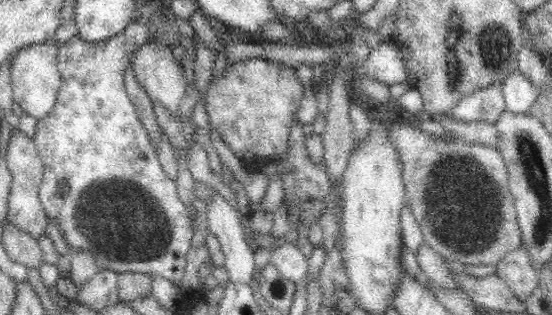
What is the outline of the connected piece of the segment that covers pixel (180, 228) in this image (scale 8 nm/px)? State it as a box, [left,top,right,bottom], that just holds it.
[31,19,196,291]

